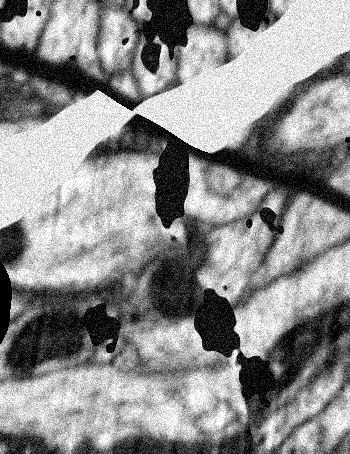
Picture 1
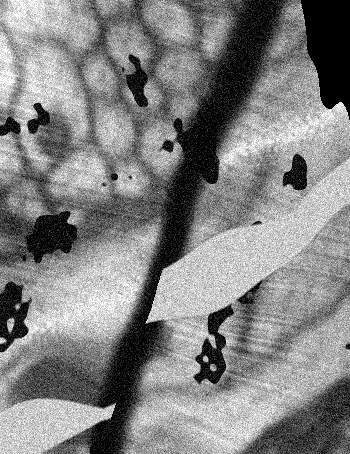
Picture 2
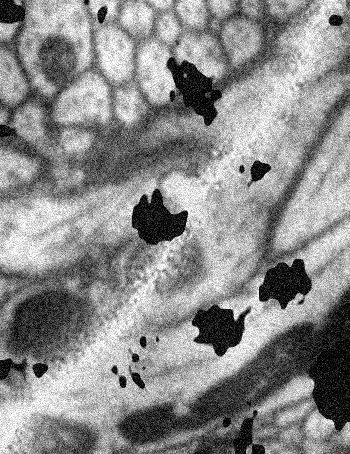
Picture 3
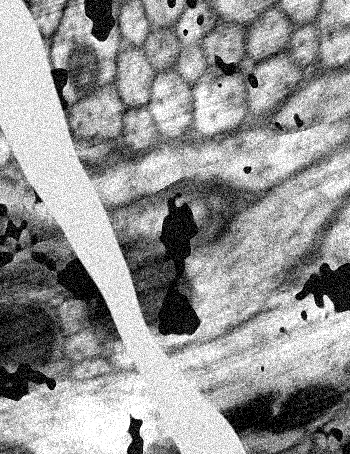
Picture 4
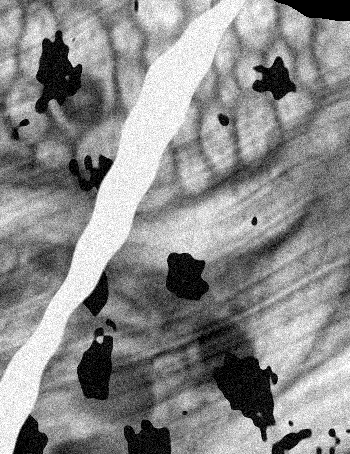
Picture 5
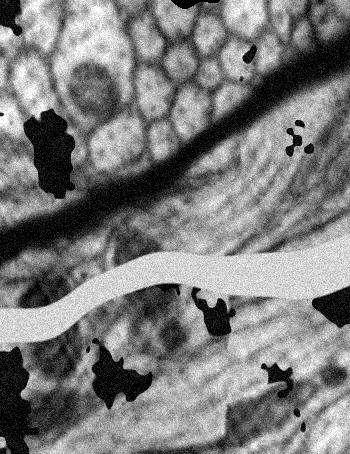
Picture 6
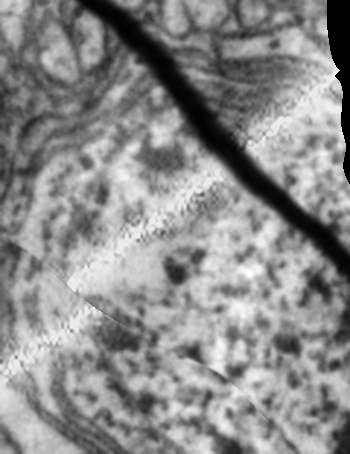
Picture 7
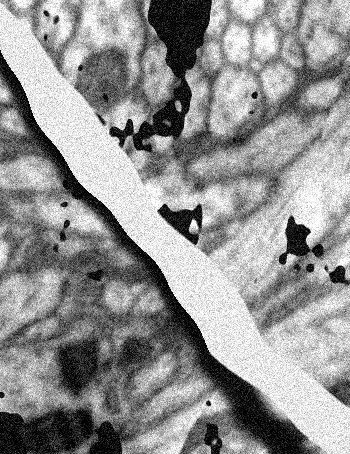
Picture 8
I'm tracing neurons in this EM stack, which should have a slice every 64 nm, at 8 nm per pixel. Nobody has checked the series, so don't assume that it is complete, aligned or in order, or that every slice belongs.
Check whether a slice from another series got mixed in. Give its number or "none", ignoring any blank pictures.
7

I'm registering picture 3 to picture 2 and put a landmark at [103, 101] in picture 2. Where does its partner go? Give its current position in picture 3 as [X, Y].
[106, 33]

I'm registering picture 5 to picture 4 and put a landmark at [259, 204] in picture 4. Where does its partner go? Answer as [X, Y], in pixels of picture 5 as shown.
[291, 249]

